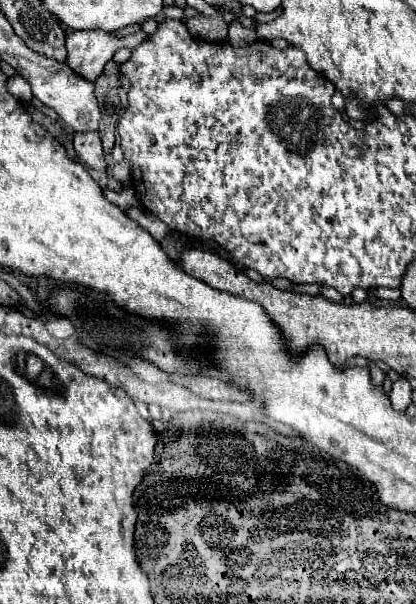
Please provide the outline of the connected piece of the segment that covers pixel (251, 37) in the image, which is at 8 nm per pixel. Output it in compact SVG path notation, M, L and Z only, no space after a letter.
M234 22L228 27L227 42L233 47L244 47L257 40L254 29L243 27L240 23Z

